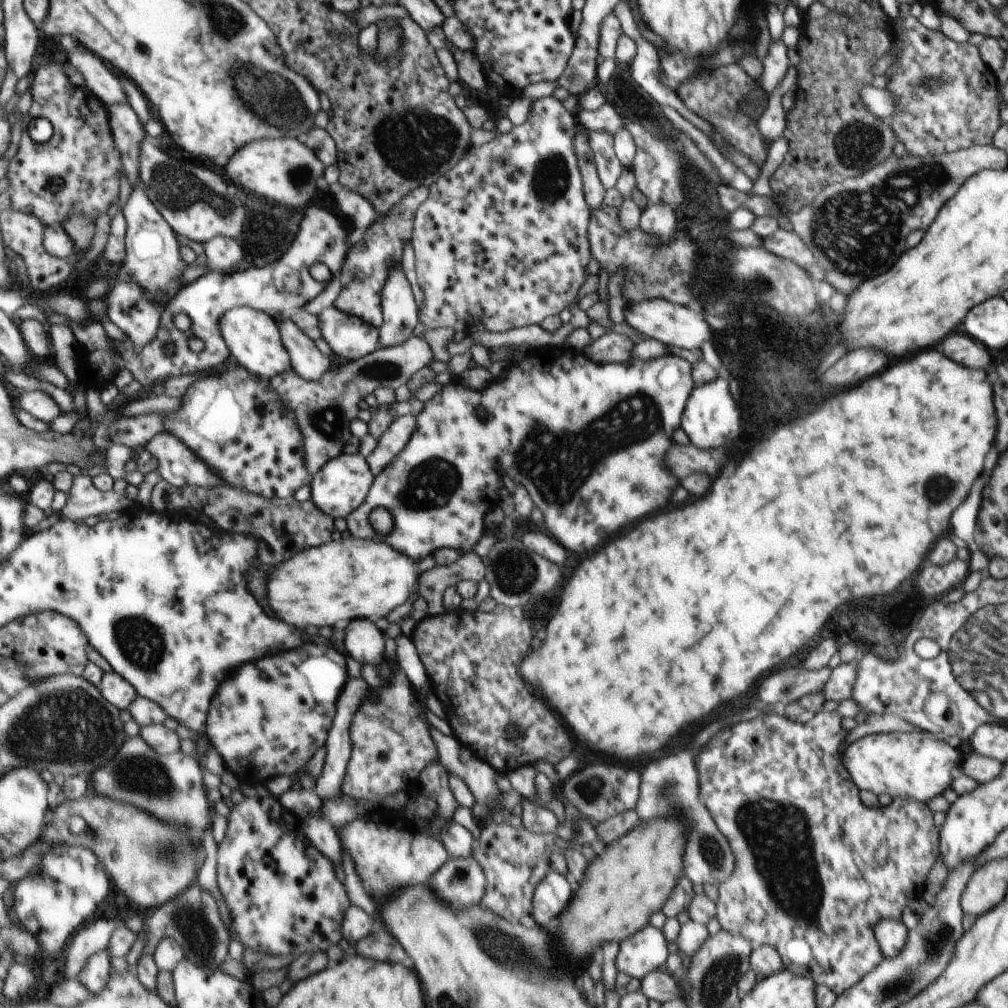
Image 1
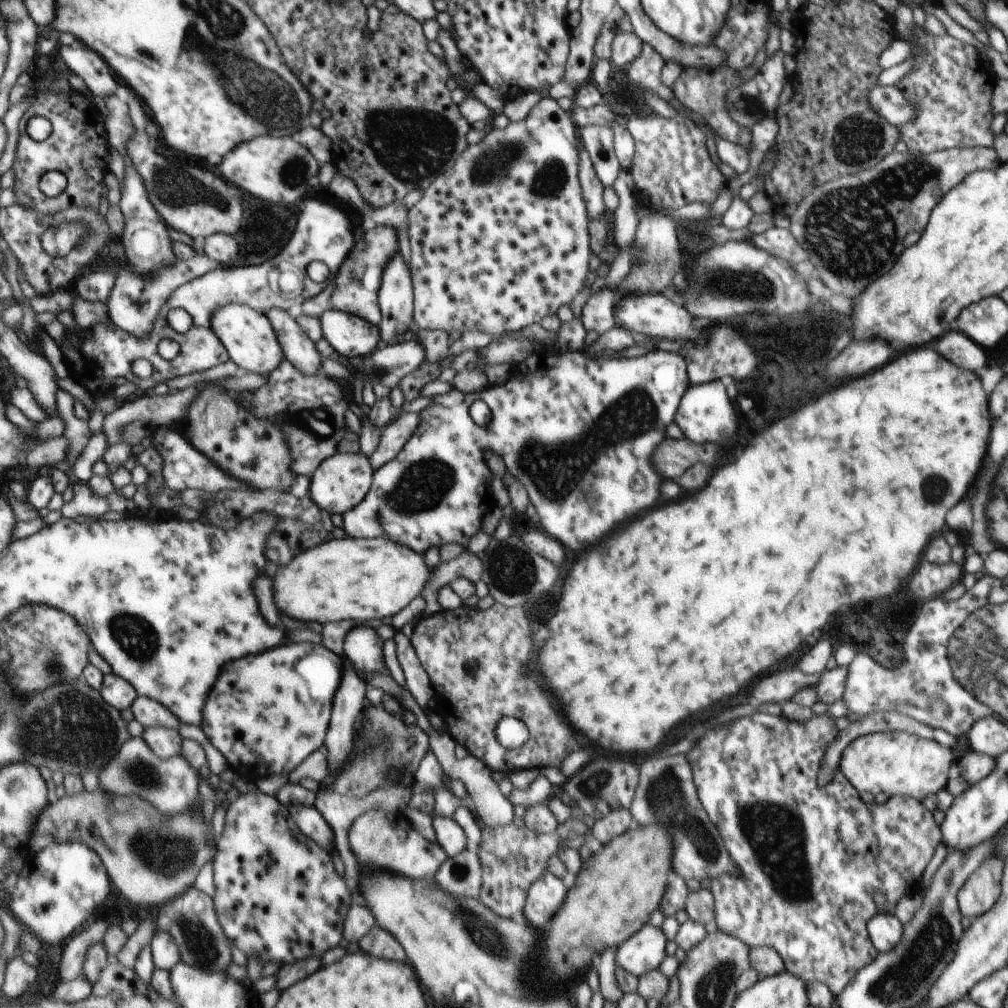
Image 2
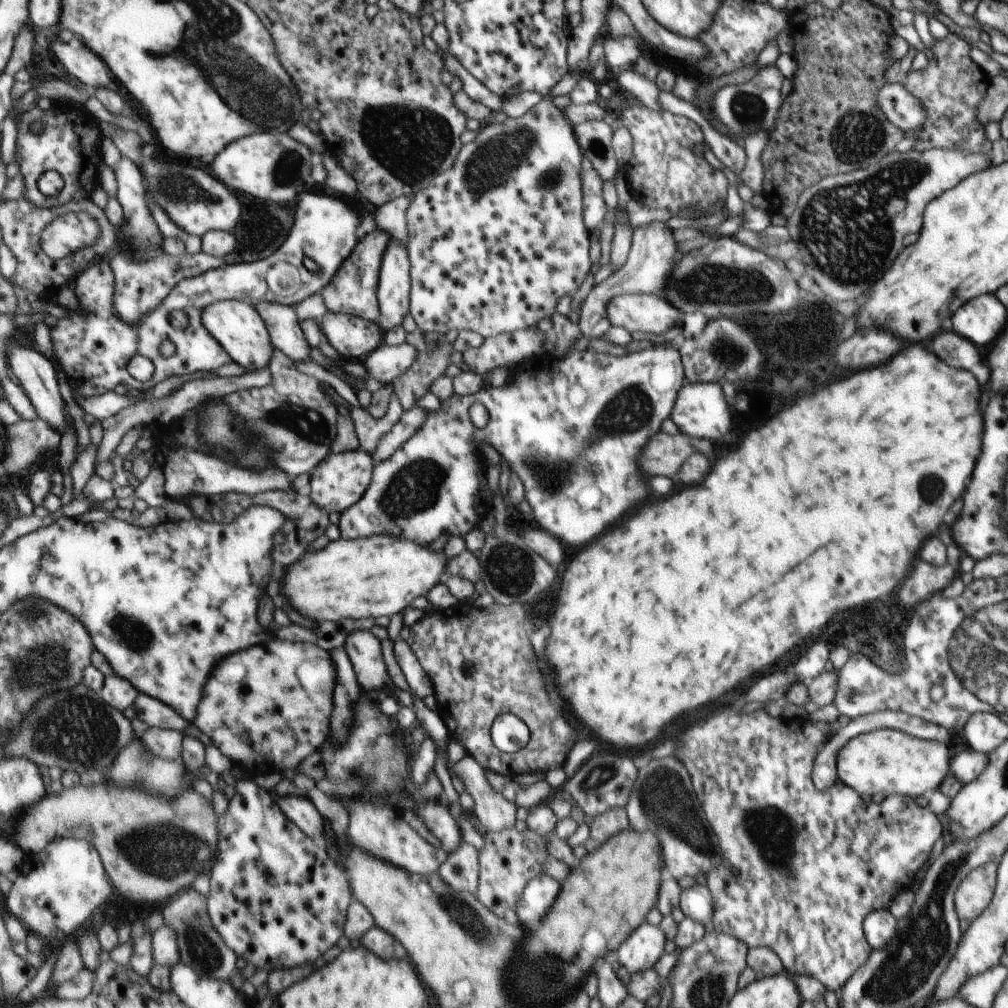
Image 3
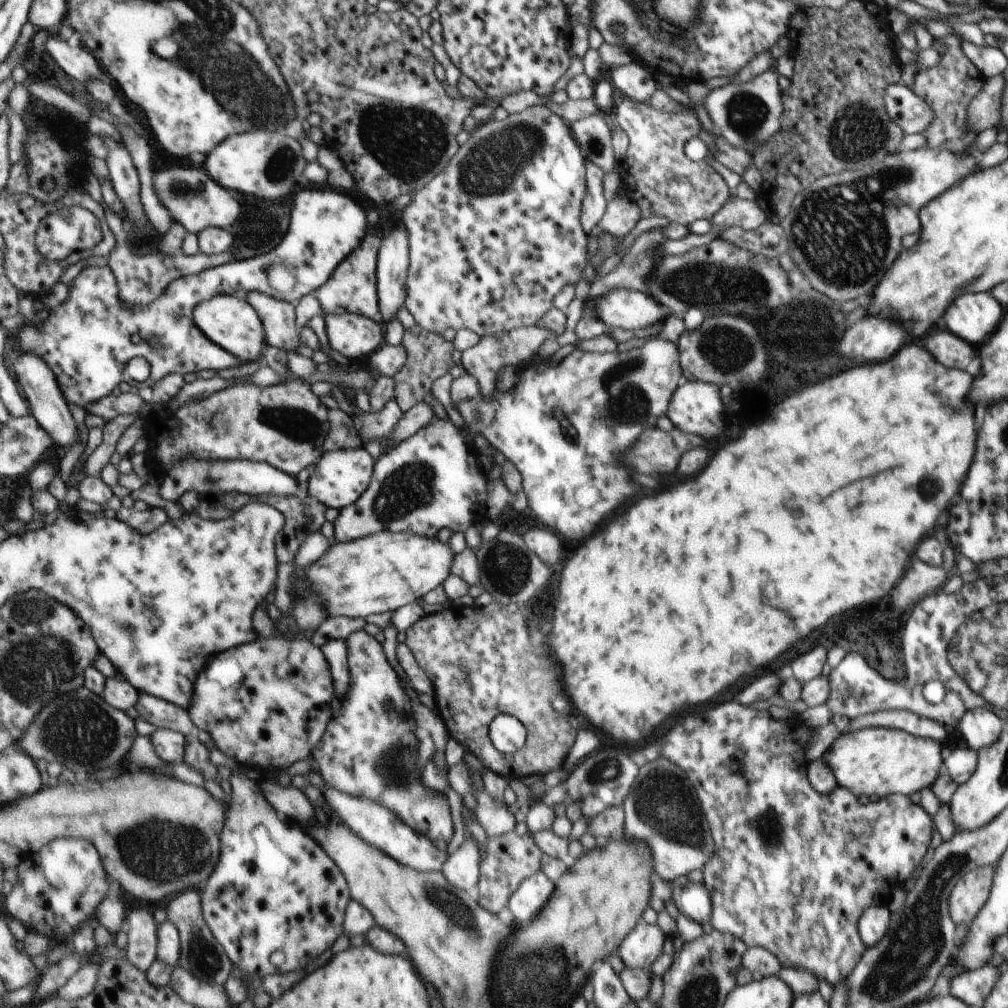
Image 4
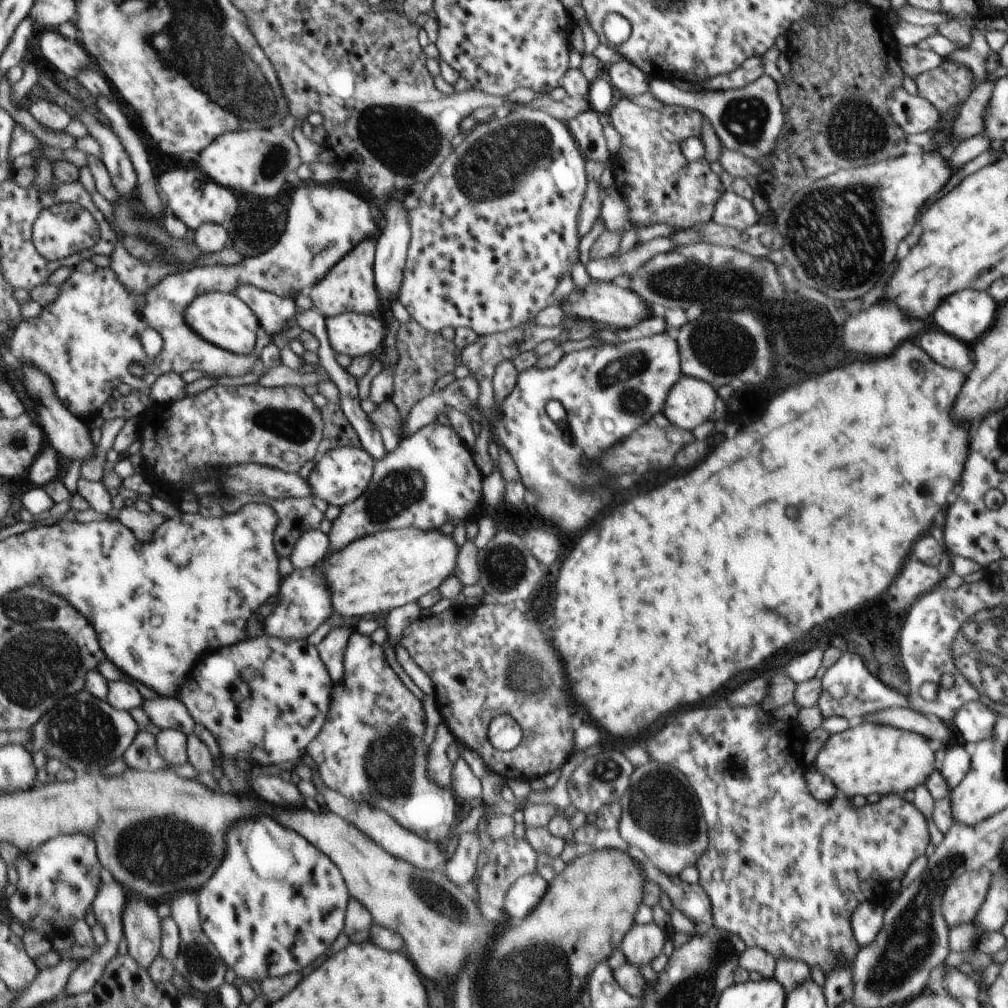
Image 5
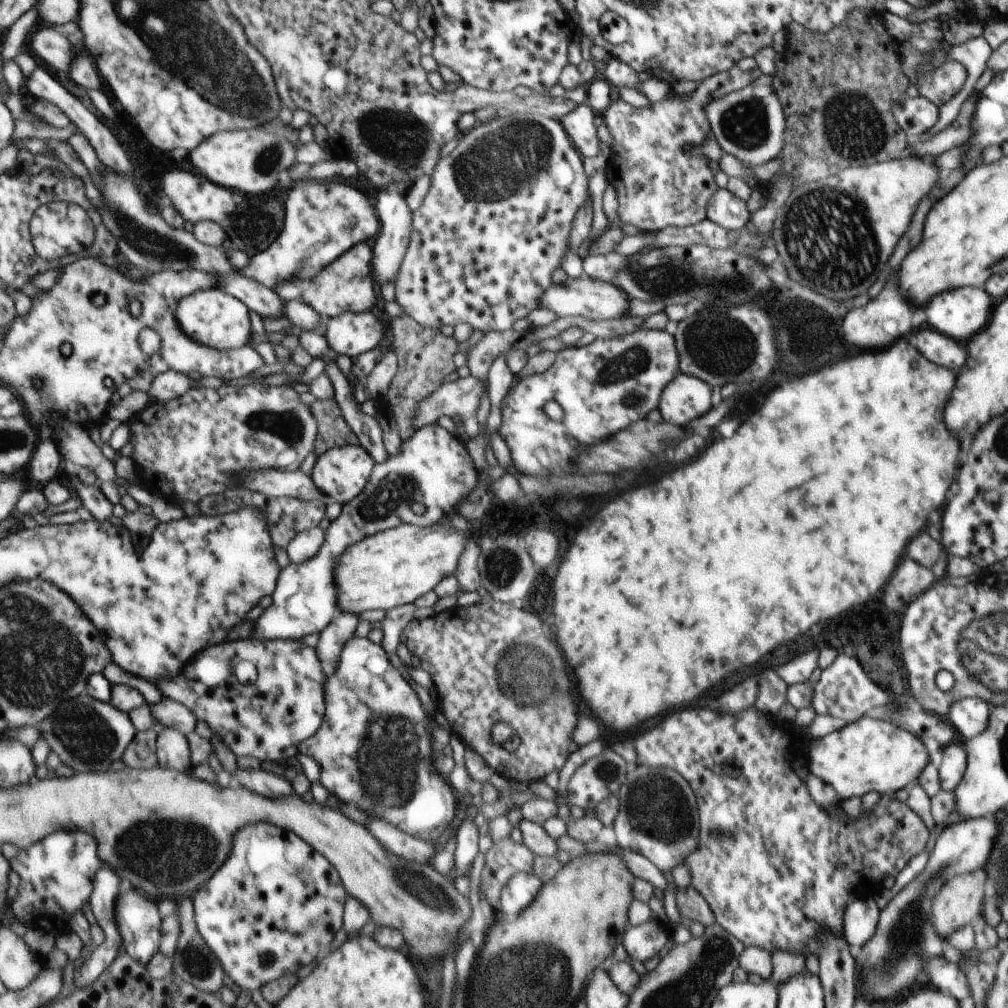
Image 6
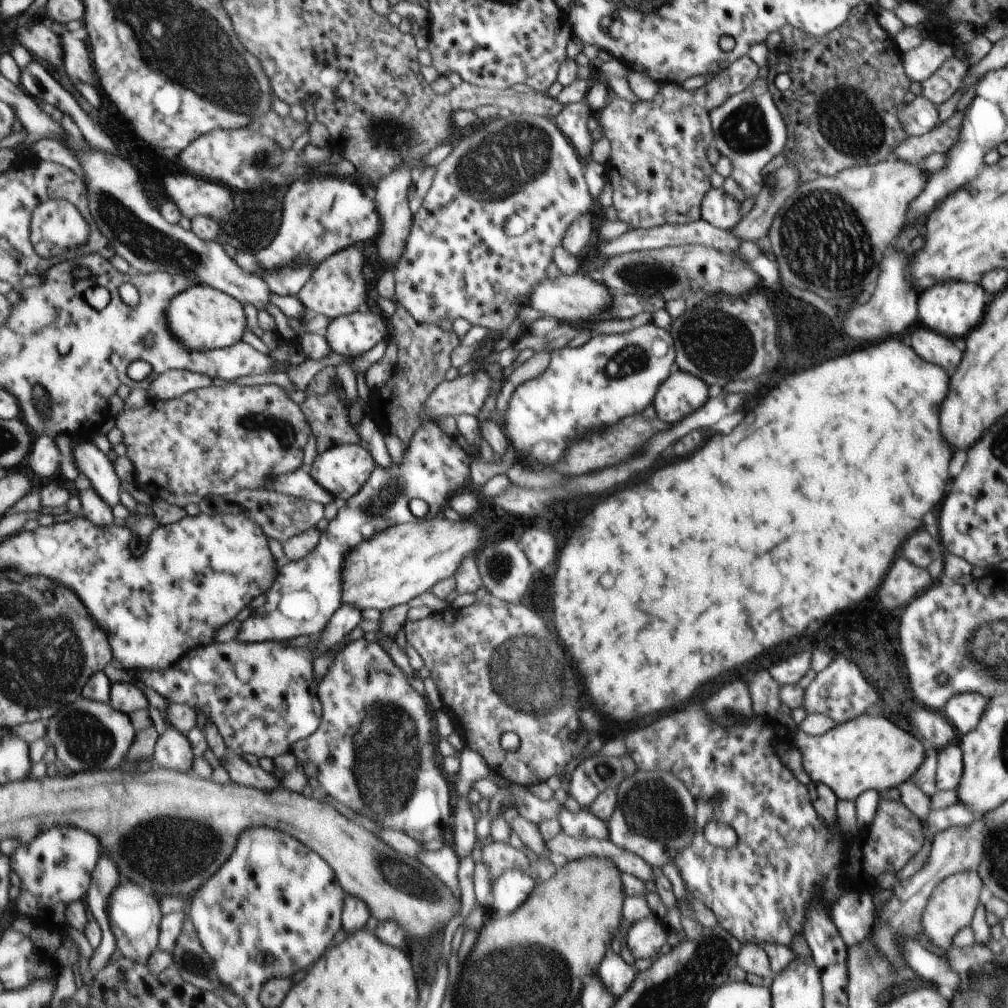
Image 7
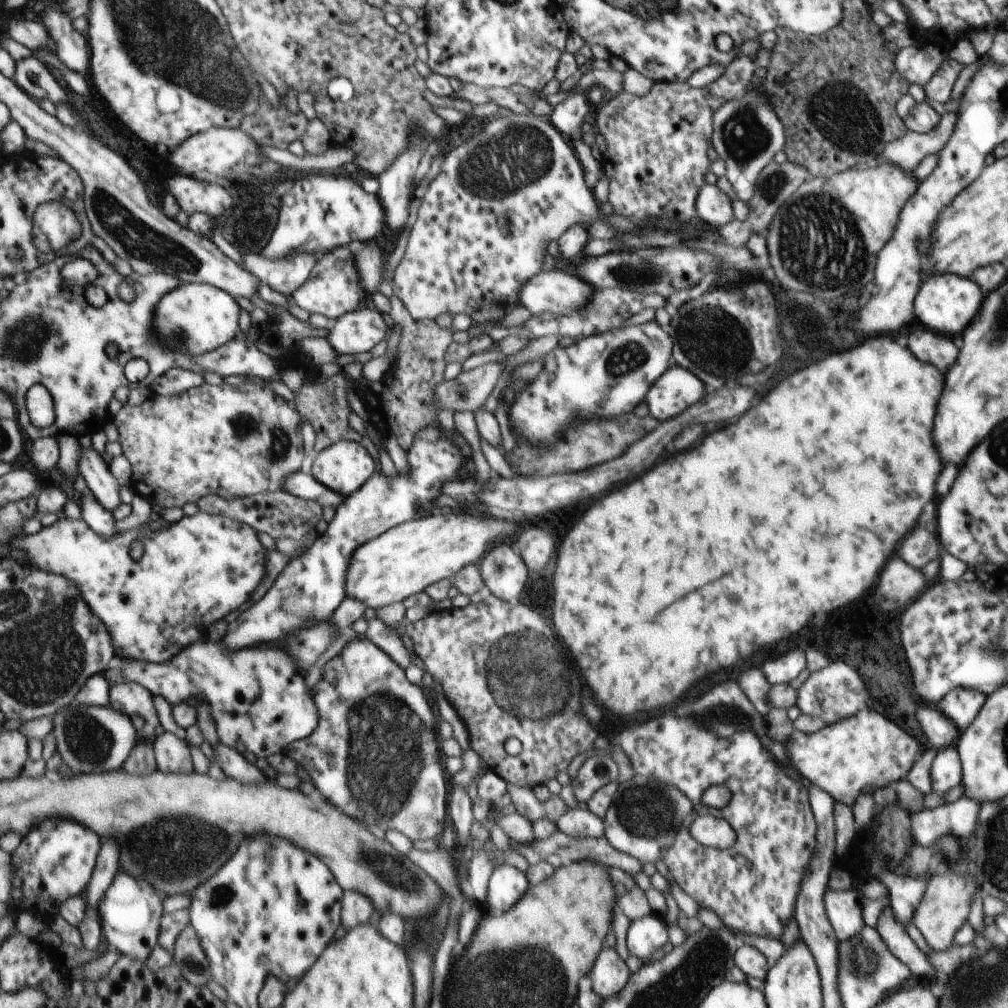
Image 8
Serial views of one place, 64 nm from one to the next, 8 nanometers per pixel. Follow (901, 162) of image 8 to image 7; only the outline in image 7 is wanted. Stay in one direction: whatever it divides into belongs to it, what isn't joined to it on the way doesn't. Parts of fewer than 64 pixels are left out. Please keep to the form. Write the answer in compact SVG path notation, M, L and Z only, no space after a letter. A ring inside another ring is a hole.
M965 110L956 111L947 122L940 122L928 134L917 137L909 136L894 149L892 156L908 164L922 165L930 154L947 153L959 141L964 115Z

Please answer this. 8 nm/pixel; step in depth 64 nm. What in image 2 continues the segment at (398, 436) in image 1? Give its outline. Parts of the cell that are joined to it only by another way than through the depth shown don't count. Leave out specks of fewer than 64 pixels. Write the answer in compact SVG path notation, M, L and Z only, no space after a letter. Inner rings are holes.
M403 412L382 430L378 447L369 457L375 464L376 470L396 458L396 454L402 450L412 434L416 432L418 424L420 424L420 414Z

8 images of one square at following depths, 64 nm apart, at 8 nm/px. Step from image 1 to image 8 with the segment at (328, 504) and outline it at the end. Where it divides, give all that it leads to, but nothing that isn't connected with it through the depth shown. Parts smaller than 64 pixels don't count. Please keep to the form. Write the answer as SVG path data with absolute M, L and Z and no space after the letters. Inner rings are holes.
M342 440L318 454L312 473L323 485L346 498L374 474L376 462L356 441Z

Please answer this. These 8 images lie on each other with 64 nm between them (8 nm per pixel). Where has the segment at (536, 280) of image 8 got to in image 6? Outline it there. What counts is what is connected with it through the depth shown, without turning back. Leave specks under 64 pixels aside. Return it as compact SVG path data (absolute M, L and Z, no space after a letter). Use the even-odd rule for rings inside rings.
M586 275L579 279L569 278L562 285L553 284L543 294L543 306L555 312L558 317L584 316L588 320L620 320L627 317L631 300L614 282L597 281Z

